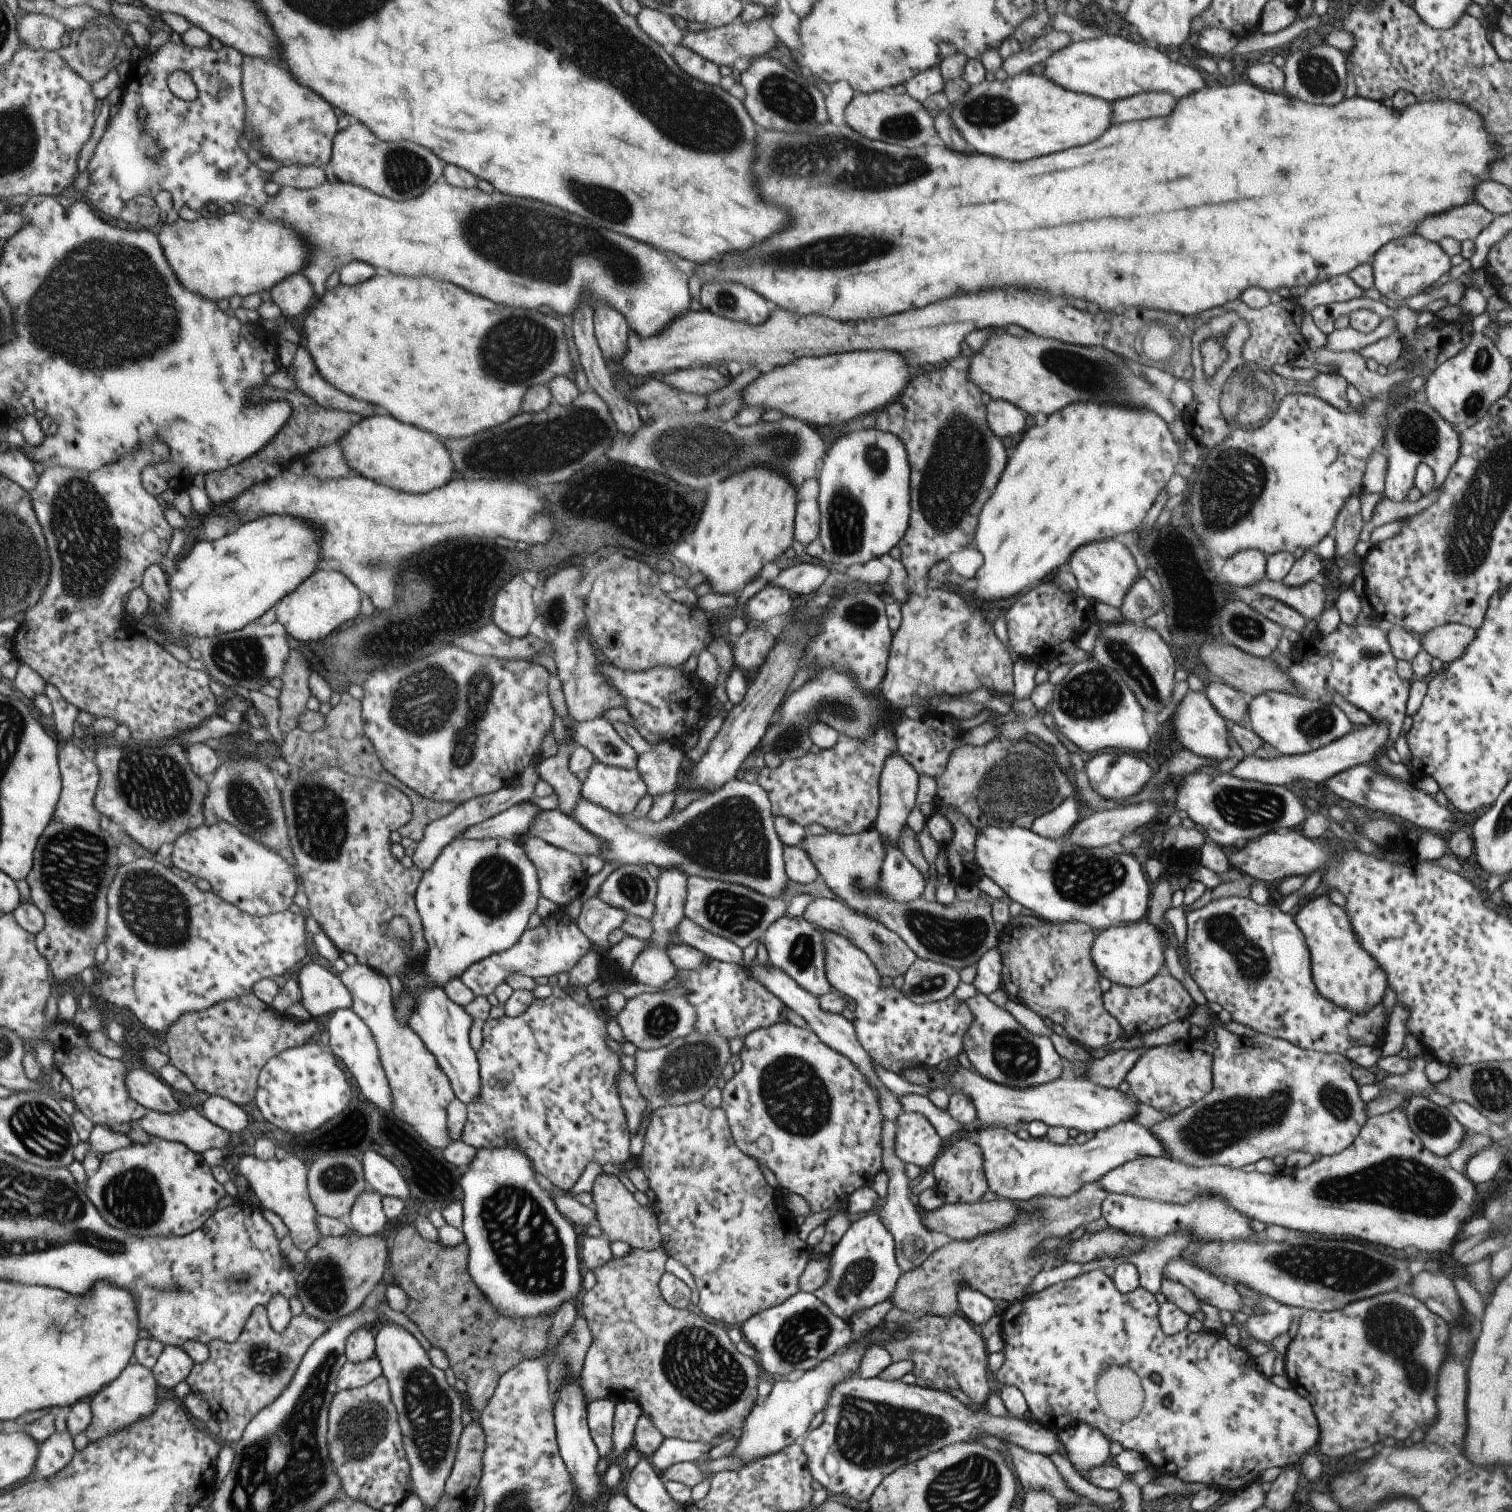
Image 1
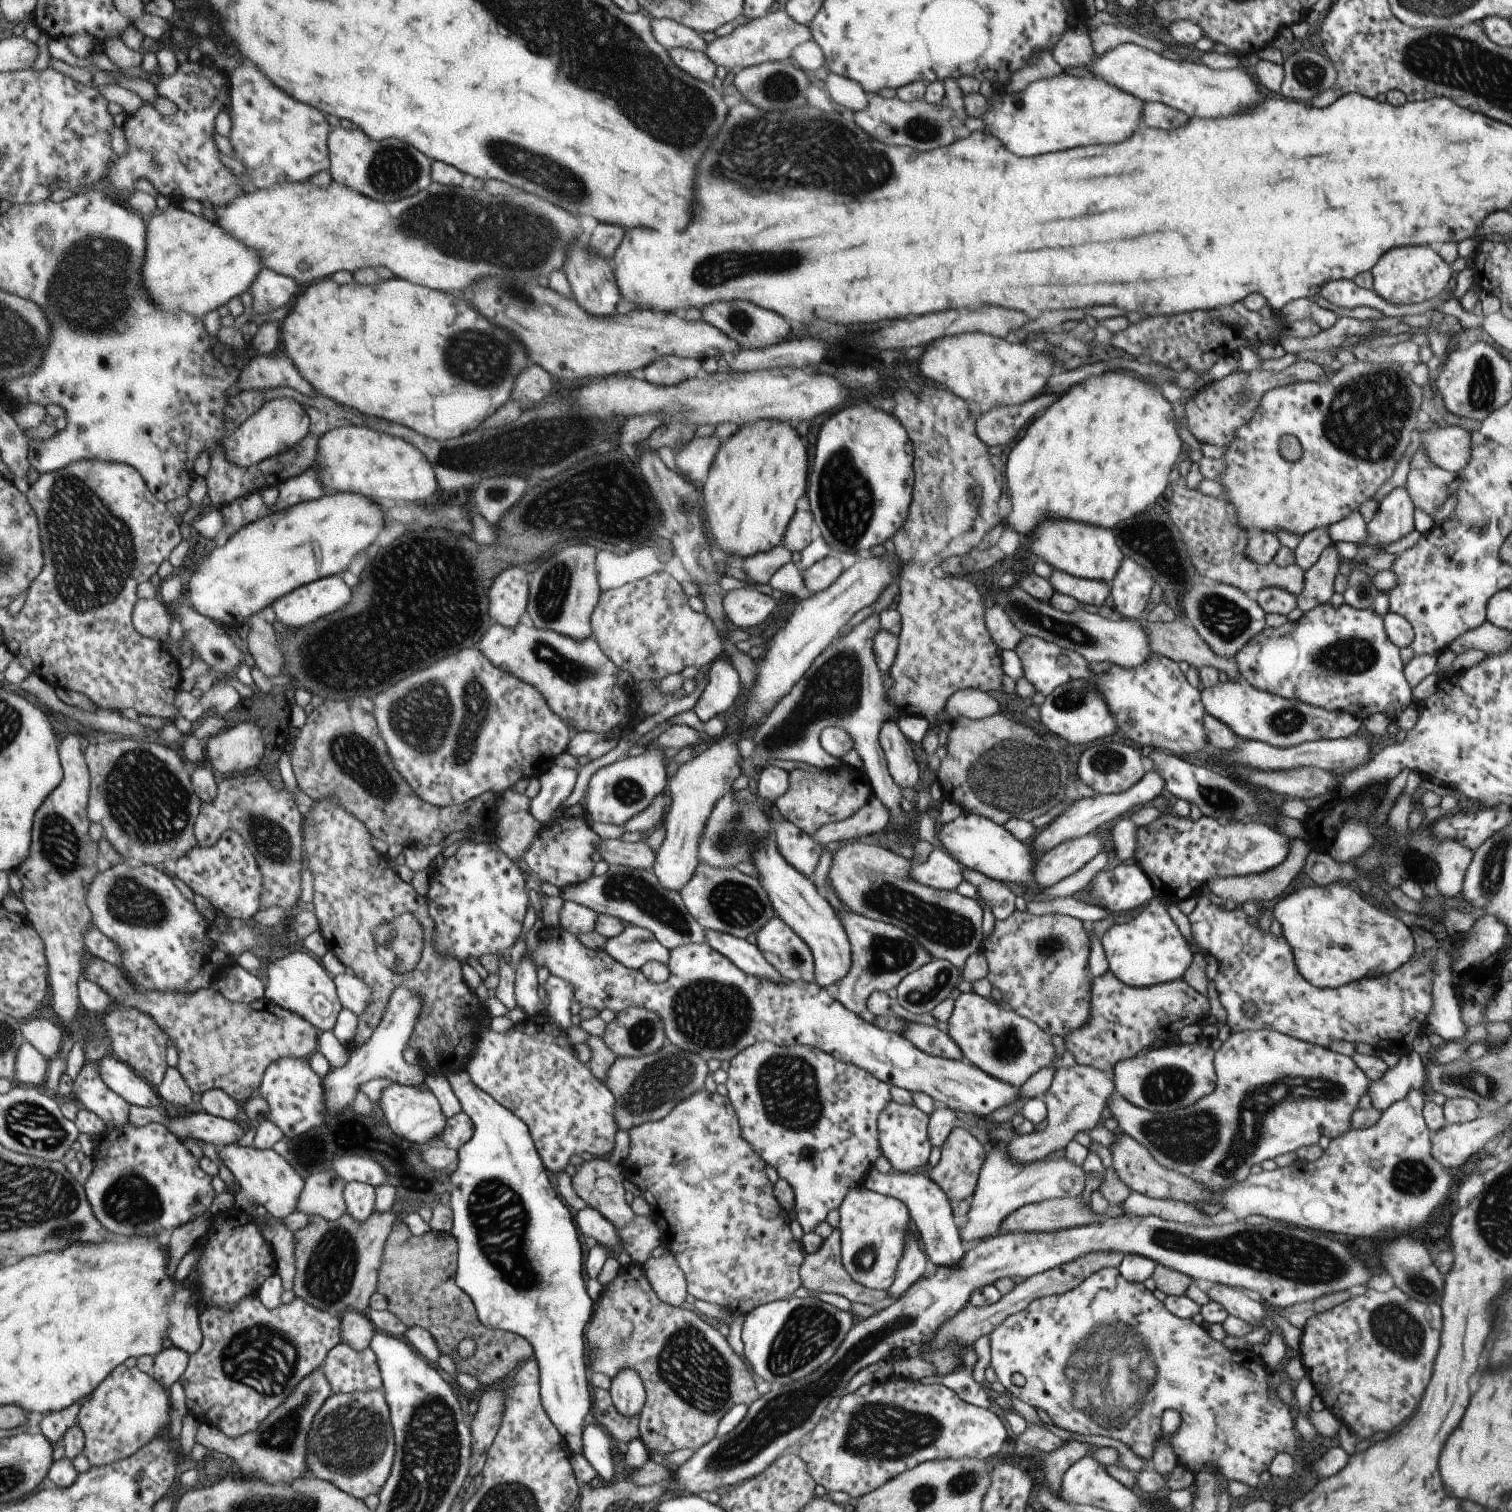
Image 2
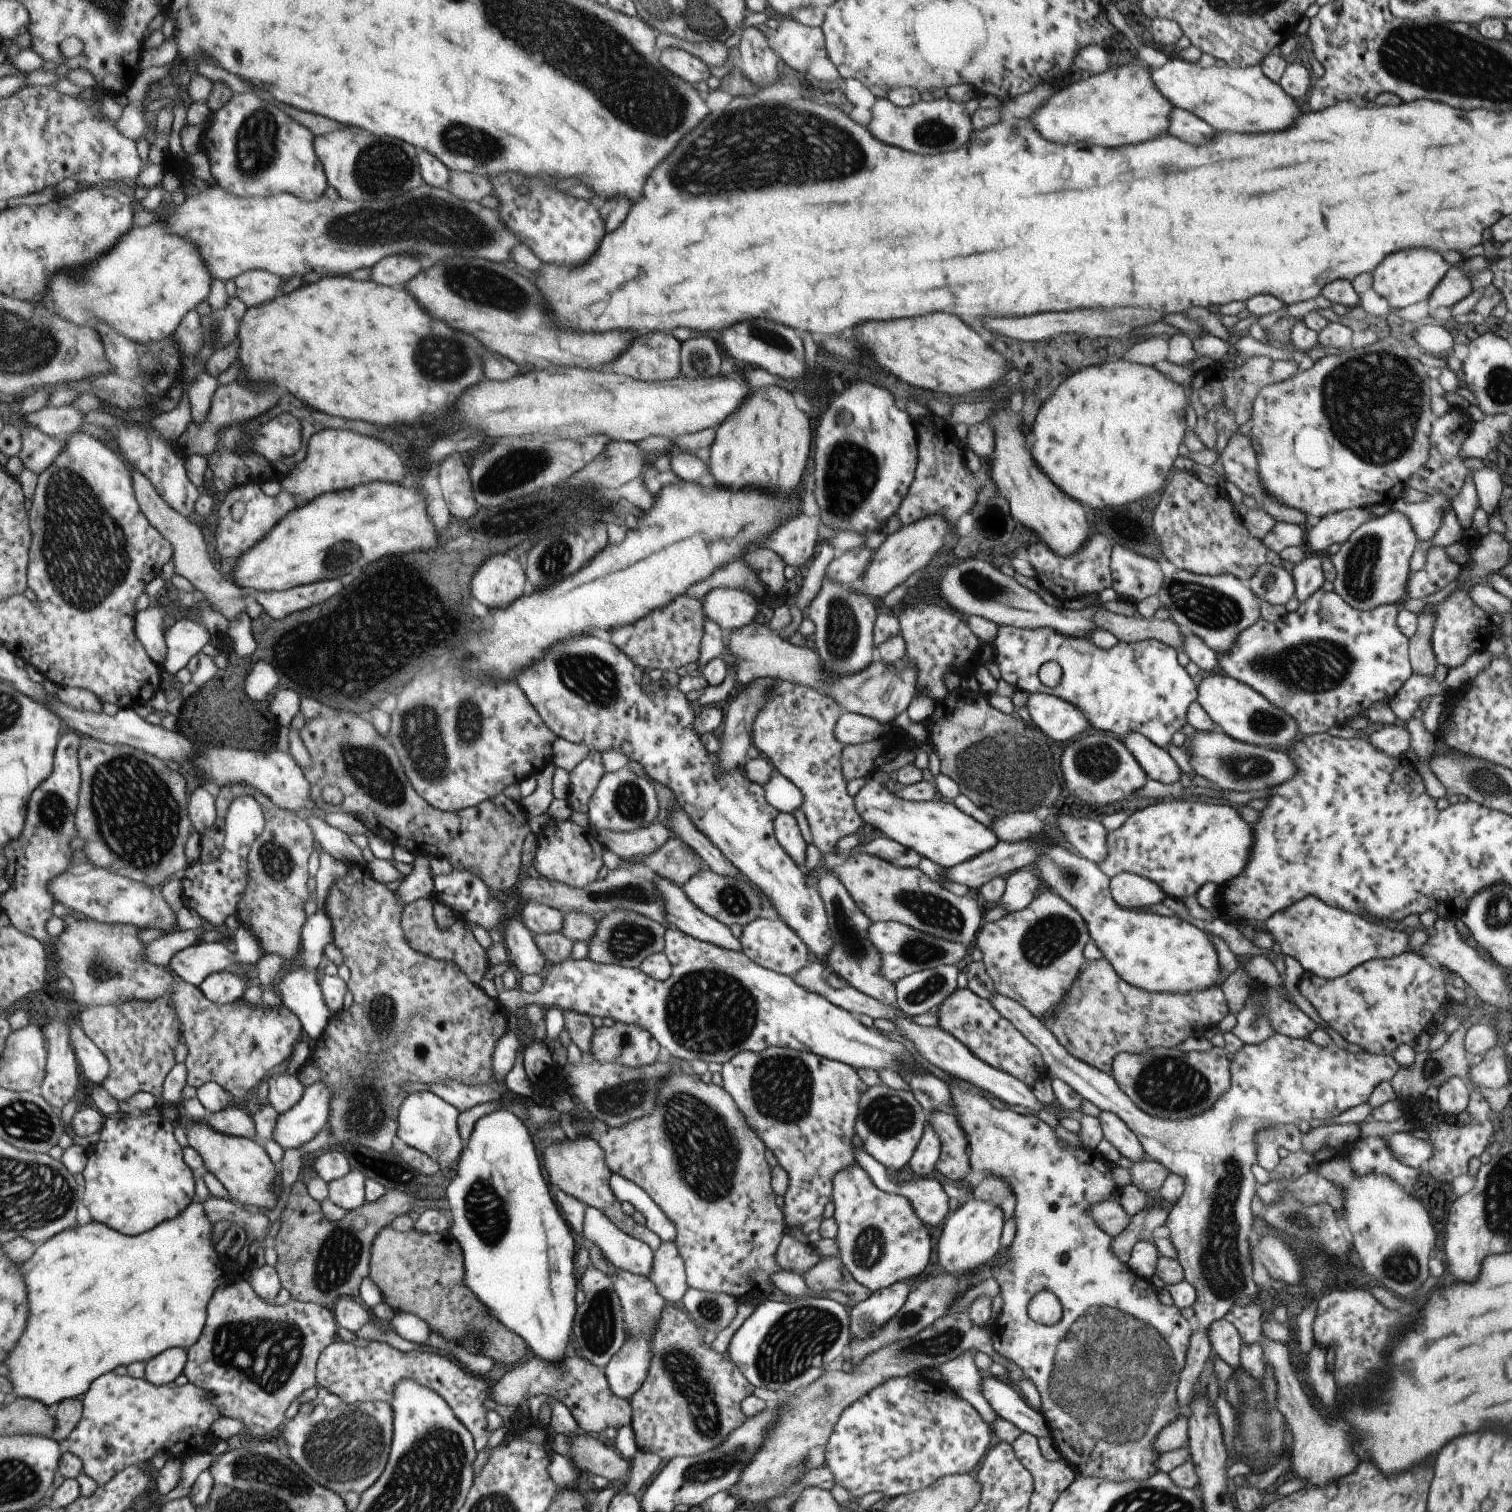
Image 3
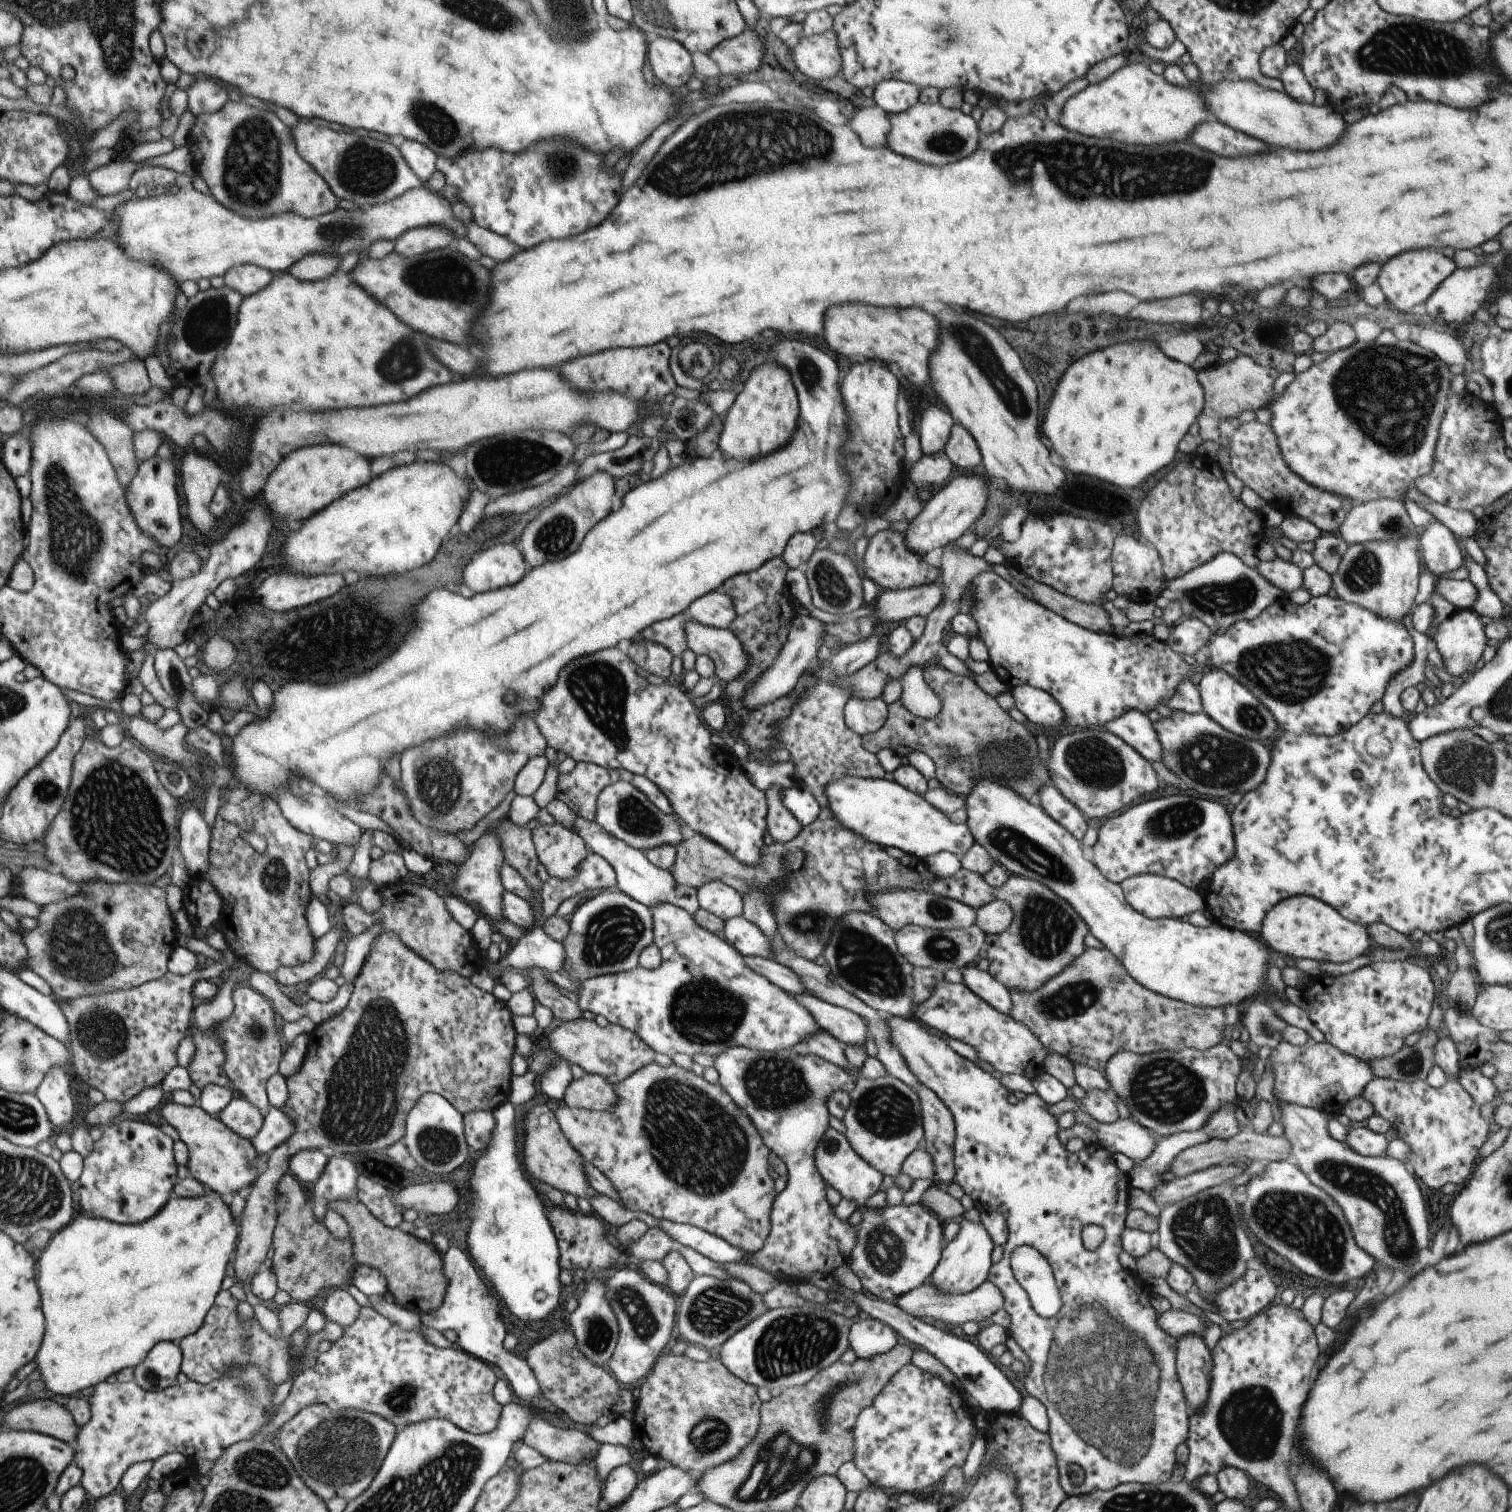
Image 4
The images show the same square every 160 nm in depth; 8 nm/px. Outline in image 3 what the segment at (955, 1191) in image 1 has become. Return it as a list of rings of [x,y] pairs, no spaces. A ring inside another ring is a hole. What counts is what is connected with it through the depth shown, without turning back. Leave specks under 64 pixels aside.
[[[934,1112],[929,1126],[939,1136],[941,1148],[934,1169],[951,1182],[965,1183],[970,1179],[969,1144],[965,1130],[959,1126],[955,1116],[945,1112]]]

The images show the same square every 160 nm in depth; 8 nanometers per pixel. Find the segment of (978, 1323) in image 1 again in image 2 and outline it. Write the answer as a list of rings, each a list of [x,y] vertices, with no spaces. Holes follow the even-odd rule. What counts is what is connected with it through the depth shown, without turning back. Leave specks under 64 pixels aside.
[[[869,1167],[862,1174],[862,1185],[870,1191],[897,1199],[907,1208],[910,1222],[917,1233],[926,1257],[934,1265],[956,1267],[958,1260],[963,1256],[961,1239],[958,1233],[957,1223],[952,1215],[951,1202],[943,1194],[935,1181],[926,1174],[913,1174],[904,1172],[881,1173],[875,1167]]]

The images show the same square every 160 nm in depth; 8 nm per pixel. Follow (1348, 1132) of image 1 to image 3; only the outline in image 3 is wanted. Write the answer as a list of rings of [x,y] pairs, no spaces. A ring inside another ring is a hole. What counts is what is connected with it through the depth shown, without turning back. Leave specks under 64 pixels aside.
[[[993,992],[993,996],[988,1000],[989,1004],[997,1010],[1000,1016],[1009,1020],[1014,1028],[1027,1038],[1027,1041],[1039,1052],[1046,1068],[1047,1076],[1050,1079],[1058,1079],[1067,1084],[1080,1098],[1095,1105],[1101,1112],[1111,1112],[1117,1117],[1137,1138],[1143,1152],[1148,1159],[1155,1160],[1163,1164],[1171,1174],[1177,1174],[1183,1178],[1183,1191],[1175,1206],[1167,1214],[1165,1226],[1169,1231],[1169,1239],[1177,1258],[1175,1261],[1182,1269],[1184,1281],[1193,1288],[1195,1301],[1191,1308],[1193,1316],[1191,1324],[1193,1330],[1189,1340],[1188,1352],[1176,1385],[1175,1404],[1182,1413],[1189,1402],[1193,1400],[1195,1390],[1201,1388],[1199,1377],[1207,1372],[1209,1359],[1213,1354],[1207,1340],[1207,1328],[1211,1321],[1223,1319],[1225,1313],[1233,1305],[1242,1306],[1251,1298],[1260,1294],[1253,1283],[1250,1263],[1250,1242],[1253,1236],[1252,1215],[1249,1210],[1251,1196],[1255,1193],[1256,1182],[1251,1173],[1251,1164],[1255,1163],[1254,1134],[1260,1128],[1272,1124],[1293,1123],[1297,1125],[1297,1120],[1309,1122],[1313,1118],[1317,1120],[1329,1120],[1339,1113],[1363,1104],[1369,1098],[1371,1091],[1380,1082],[1390,1082],[1393,1075],[1400,1066],[1391,1055],[1371,1055],[1367,1053],[1353,1054],[1338,1048],[1334,1043],[1321,1047],[1313,1044],[1308,1039],[1293,1039],[1287,1036],[1274,1033],[1267,1036],[1267,1040],[1261,1040],[1259,1044],[1244,1044],[1233,1052],[1233,1057],[1229,1060],[1230,1087],[1214,1103],[1205,1108],[1203,1112],[1183,1118],[1183,1120],[1159,1119],[1157,1116],[1145,1114],[1136,1108],[1131,1100],[1119,1090],[1115,1080],[1105,1072],[1089,1066],[1077,1060],[1064,1050],[1053,1037],[1053,1034],[1038,1020],[1021,1006],[1015,1004],[1011,998],[1001,996]]]

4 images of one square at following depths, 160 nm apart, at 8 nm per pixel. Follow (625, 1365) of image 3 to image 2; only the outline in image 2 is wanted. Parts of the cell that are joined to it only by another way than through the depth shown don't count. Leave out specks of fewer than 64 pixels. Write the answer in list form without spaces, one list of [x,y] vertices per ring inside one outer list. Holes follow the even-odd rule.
[[[632,1368],[619,1369],[610,1379],[608,1388],[614,1409],[623,1416],[638,1415],[645,1402],[645,1391]]]

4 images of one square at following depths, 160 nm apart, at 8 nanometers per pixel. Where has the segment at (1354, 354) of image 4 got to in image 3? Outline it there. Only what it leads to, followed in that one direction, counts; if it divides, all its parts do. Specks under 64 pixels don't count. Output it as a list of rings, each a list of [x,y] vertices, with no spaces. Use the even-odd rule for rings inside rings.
[[[1379,339],[1375,344],[1367,348],[1357,348],[1356,350],[1346,348],[1335,356],[1324,356],[1321,360],[1315,361],[1309,370],[1287,377],[1282,382],[1269,385],[1259,390],[1257,397],[1253,400],[1251,408],[1251,428],[1249,440],[1251,448],[1255,450],[1255,460],[1257,460],[1257,476],[1263,492],[1275,500],[1279,500],[1285,508],[1295,508],[1307,516],[1304,528],[1309,529],[1323,516],[1330,515],[1338,511],[1369,508],[1379,504],[1395,505],[1397,496],[1406,486],[1406,481],[1414,476],[1419,468],[1427,462],[1427,450],[1429,450],[1429,432],[1434,419],[1429,402],[1431,402],[1431,392],[1429,391],[1429,378],[1424,367],[1417,358],[1413,358],[1403,346],[1398,342],[1389,339]]]

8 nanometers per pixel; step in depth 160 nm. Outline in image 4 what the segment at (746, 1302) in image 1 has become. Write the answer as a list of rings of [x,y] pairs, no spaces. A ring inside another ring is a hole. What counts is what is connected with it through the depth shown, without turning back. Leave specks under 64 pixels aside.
[[[649,1063],[630,1074],[627,1078],[612,1086],[616,1094],[616,1103],[604,1111],[588,1111],[559,1107],[554,1112],[556,1124],[566,1136],[568,1143],[587,1162],[590,1162],[613,1187],[617,1193],[620,1204],[627,1210],[640,1210],[651,1219],[665,1219],[682,1225],[691,1225],[704,1231],[709,1231],[713,1236],[719,1237],[736,1249],[746,1250],[749,1253],[758,1251],[770,1231],[770,1210],[775,1196],[773,1191],[773,1178],[769,1176],[768,1156],[770,1150],[763,1144],[761,1137],[751,1119],[731,1100],[731,1097],[721,1088],[719,1083],[711,1084],[703,1077],[695,1075],[691,1070],[683,1069],[669,1063],[667,1066]]]

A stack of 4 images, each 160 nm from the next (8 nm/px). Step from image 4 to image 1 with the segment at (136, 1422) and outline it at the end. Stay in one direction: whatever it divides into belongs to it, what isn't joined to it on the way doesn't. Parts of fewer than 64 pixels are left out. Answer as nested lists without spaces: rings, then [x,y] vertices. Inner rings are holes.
[[[129,1364],[126,1370],[118,1380],[107,1384],[98,1394],[95,1394],[91,1402],[93,1410],[93,1420],[91,1426],[87,1428],[87,1436],[90,1442],[97,1442],[109,1434],[113,1434],[113,1430],[121,1428],[121,1426],[131,1426],[135,1422],[141,1422],[143,1418],[151,1416],[158,1408],[159,1394],[157,1394],[158,1382],[155,1380],[155,1374],[149,1368]]]

